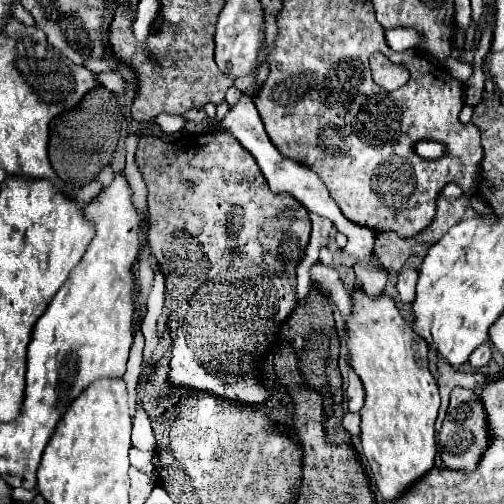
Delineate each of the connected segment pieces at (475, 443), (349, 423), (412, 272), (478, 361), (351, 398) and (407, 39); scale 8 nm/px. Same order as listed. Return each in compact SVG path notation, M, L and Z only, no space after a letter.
M454 389L450 395L450 405L446 419L438 431L440 439L440 457L448 469L474 469L478 465L480 453L486 449L488 433L486 433L486 413L482 411L482 403L476 393L470 389Z
M346 413L342 419L342 427L350 433L350 435L360 435L360 415L350 415Z
M402 267L400 275L398 275L398 283L396 283L402 303L412 303L412 301L414 301L416 277L418 277L418 271L416 271L416 269L412 269L412 267Z
M482 343L472 355L470 355L470 365L472 367L484 367L488 365L492 359L492 349L490 349L490 343Z
M350 371L350 375L348 375L346 405L348 405L350 413L360 413L360 409L364 405L364 387L362 387L358 375L354 375L354 371Z
M386 29L384 37L392 51L406 51L406 49L414 49L418 45L418 35L414 35L414 31Z

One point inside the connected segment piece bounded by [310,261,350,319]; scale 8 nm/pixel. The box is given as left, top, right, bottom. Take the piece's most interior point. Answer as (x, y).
(325, 277)

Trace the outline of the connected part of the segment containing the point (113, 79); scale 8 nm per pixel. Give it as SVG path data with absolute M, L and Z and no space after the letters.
M106 71L106 73L94 73L94 77L98 79L98 83L110 91L124 91L126 89L126 83L122 81L120 75L112 73L112 71Z

